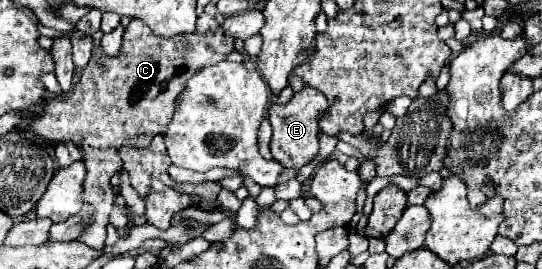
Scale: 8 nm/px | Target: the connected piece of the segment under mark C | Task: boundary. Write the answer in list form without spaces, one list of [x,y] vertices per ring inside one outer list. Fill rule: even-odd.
[[[132,19],[130,25],[124,31],[122,37],[122,49],[116,57],[108,57],[102,49],[102,45],[94,47],[94,55],[90,63],[84,67],[78,83],[70,91],[70,97],[60,95],[52,99],[44,99],[44,107],[40,113],[30,115],[30,129],[40,135],[42,139],[48,141],[70,141],[82,149],[84,153],[84,163],[86,163],[86,179],[84,179],[84,201],[94,205],[94,223],[80,235],[78,241],[102,249],[104,239],[106,239],[106,225],[108,225],[108,215],[114,207],[116,191],[110,185],[110,177],[122,169],[122,159],[118,149],[128,145],[130,139],[138,135],[148,135],[154,137],[158,133],[166,133],[166,125],[170,123],[170,117],[174,115],[174,99],[182,91],[182,85],[186,85],[186,77],[192,77],[198,69],[206,65],[214,65],[226,55],[234,51],[234,37],[226,35],[220,27],[214,31],[206,33],[190,33],[190,35],[174,35],[174,37],[158,37],[150,31],[148,25],[144,25],[138,19]]]

